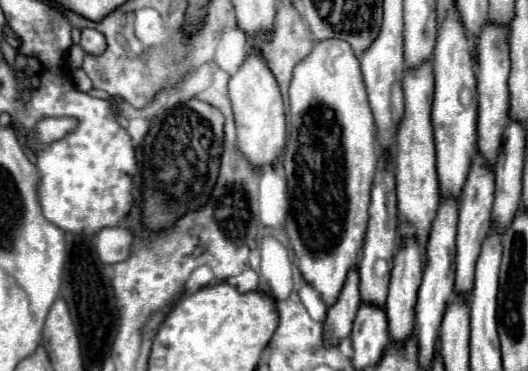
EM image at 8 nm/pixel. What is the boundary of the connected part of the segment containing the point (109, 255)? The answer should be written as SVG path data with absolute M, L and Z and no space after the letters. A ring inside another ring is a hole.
M102 228L96 234L96 250L104 264L124 262L132 254L134 234L128 228Z

